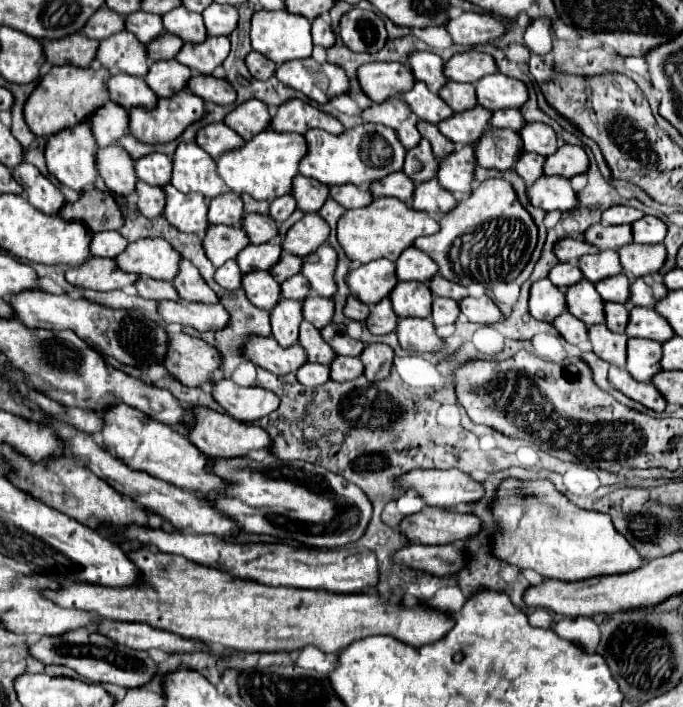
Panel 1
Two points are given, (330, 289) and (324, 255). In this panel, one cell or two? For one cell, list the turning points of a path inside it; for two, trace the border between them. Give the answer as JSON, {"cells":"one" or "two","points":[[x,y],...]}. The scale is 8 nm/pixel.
{"cells":"one","points":[[327,272]]}

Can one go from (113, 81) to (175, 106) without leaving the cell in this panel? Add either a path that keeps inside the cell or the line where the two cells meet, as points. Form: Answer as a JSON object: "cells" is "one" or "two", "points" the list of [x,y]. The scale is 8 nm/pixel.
{"cells":"two","points":[[128,110],[135,106],[148,106],[149,108],[154,108],[159,98]]}

